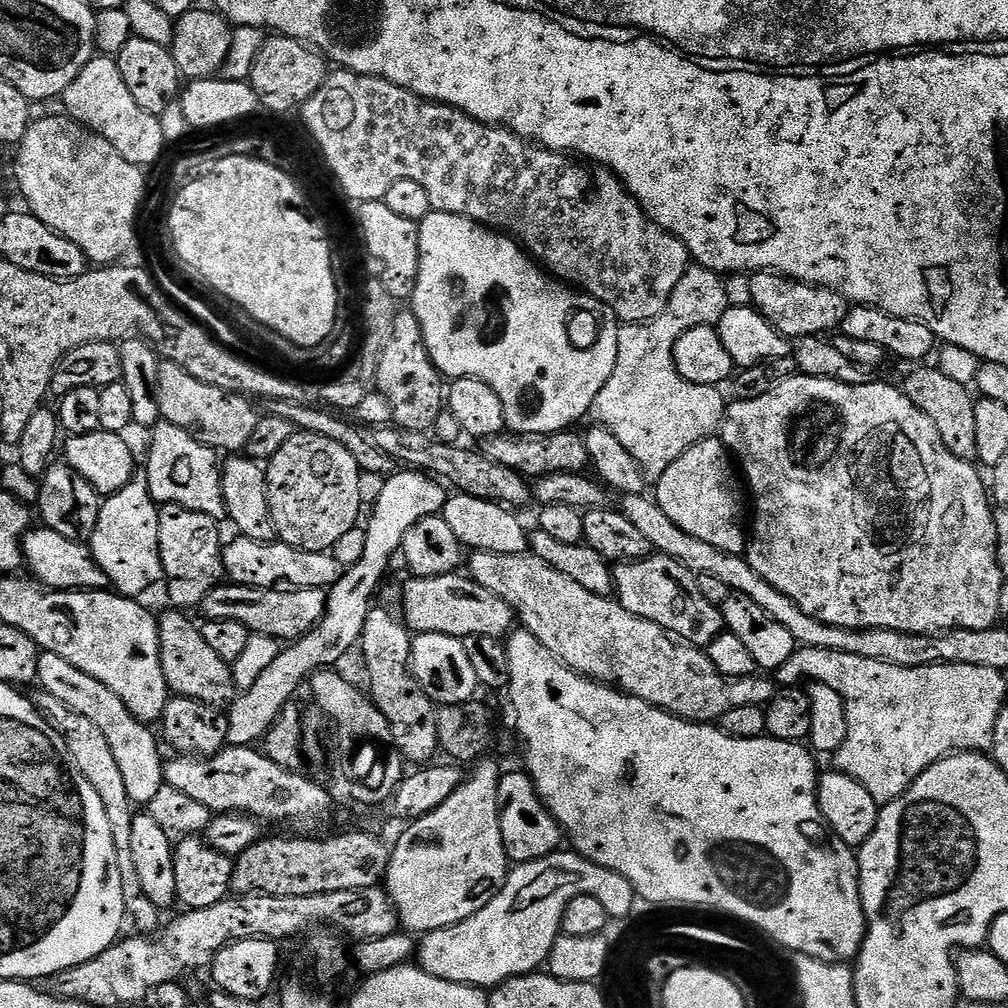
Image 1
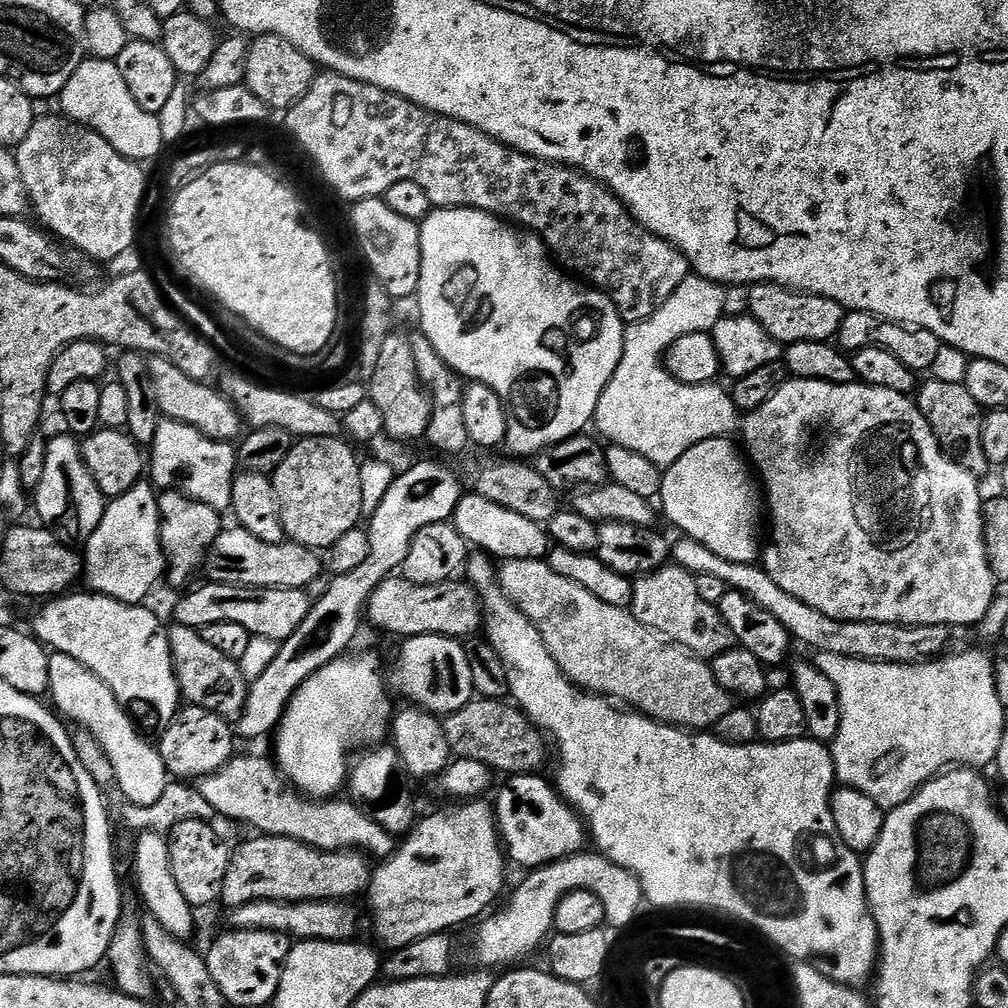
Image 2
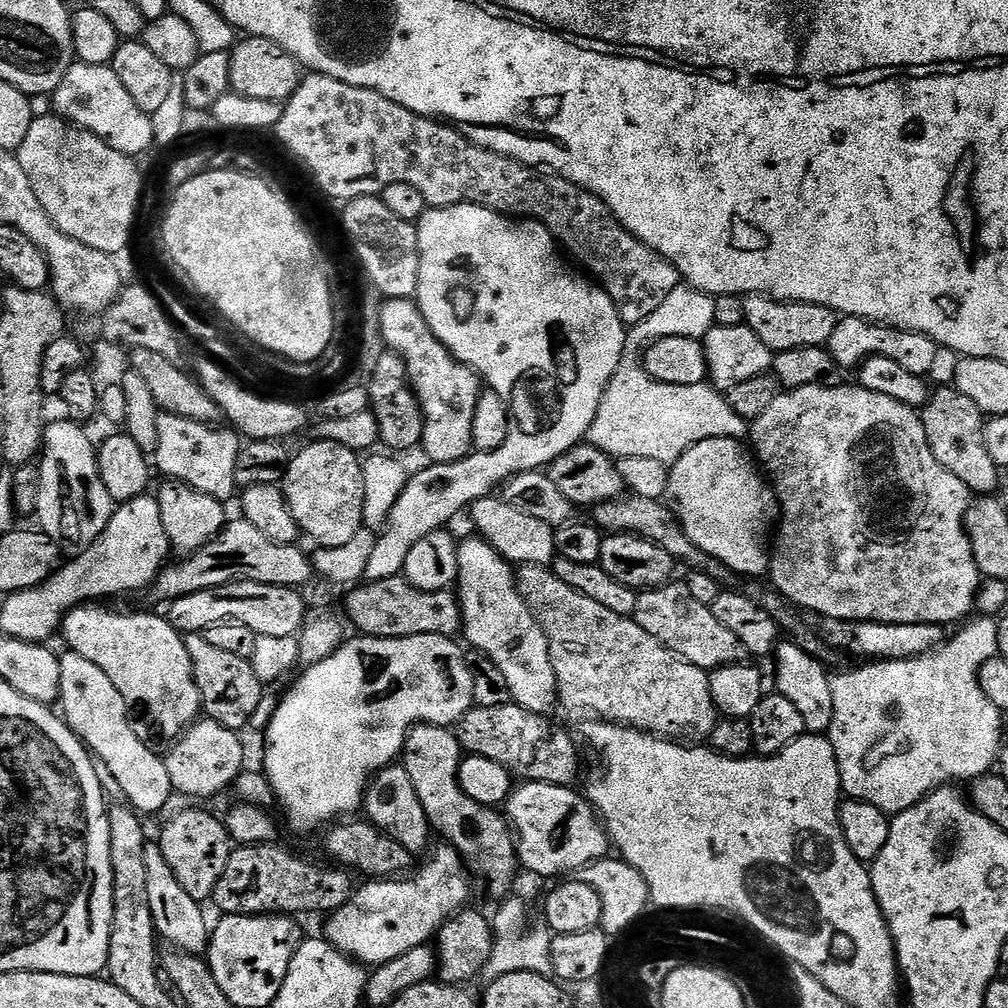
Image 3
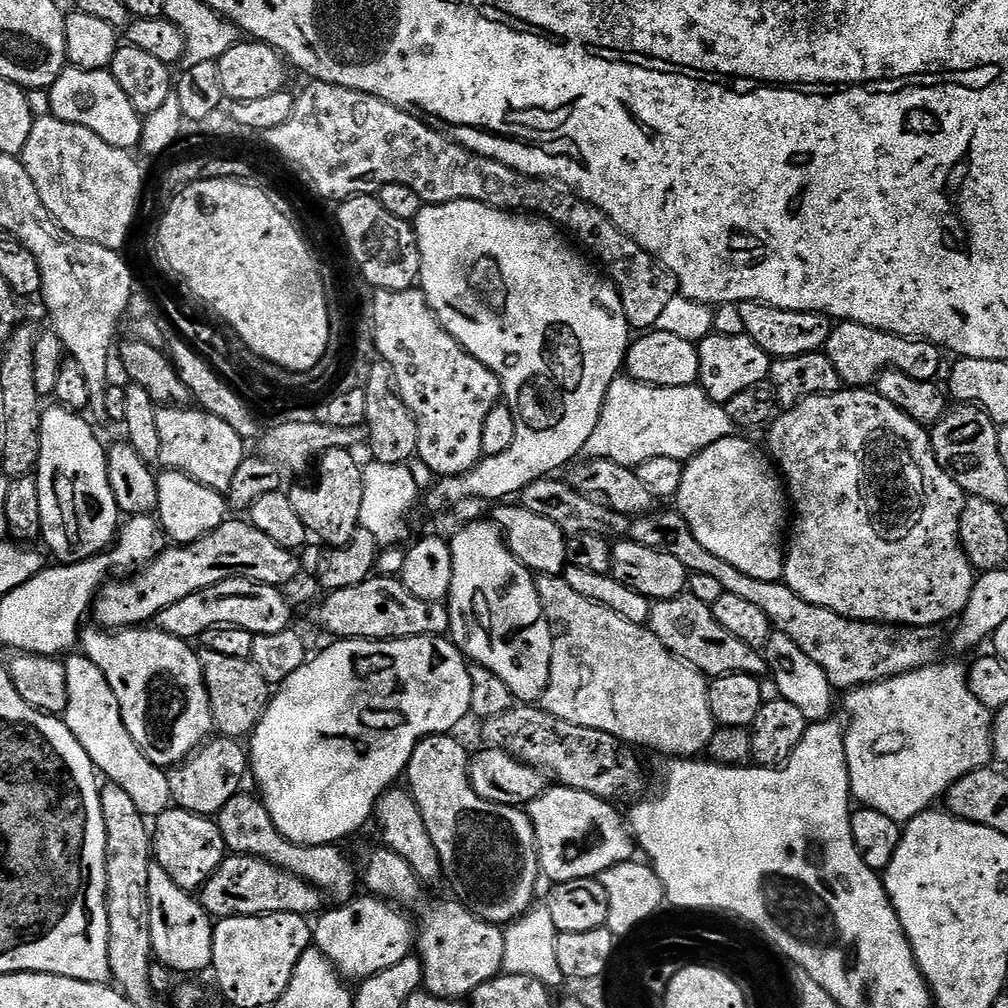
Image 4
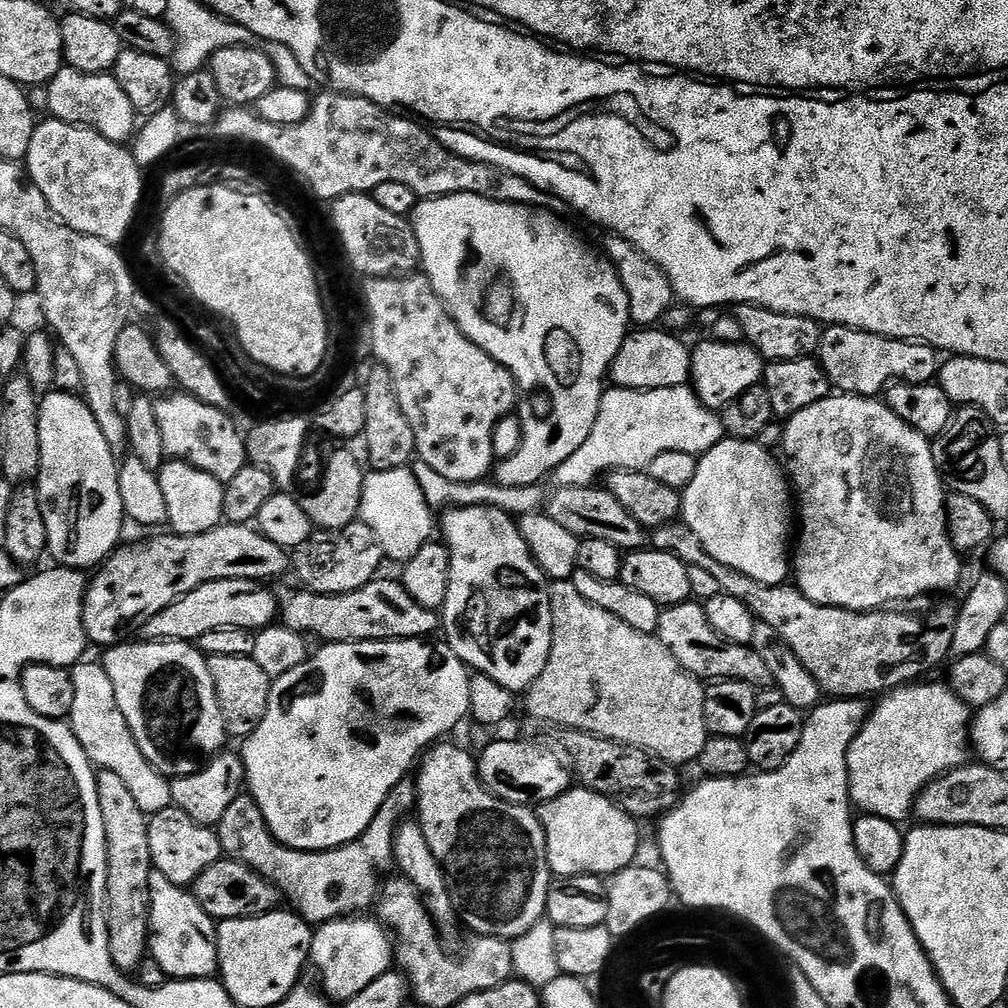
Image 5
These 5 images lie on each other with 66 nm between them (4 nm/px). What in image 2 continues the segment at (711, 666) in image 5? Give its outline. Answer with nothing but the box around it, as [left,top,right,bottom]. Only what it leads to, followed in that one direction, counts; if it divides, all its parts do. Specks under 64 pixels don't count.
[630,566,734,658]

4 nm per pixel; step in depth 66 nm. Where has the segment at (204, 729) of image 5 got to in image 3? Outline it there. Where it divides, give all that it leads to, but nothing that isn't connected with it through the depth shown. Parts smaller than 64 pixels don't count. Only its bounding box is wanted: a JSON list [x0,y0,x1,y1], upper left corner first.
[62,602,201,746]

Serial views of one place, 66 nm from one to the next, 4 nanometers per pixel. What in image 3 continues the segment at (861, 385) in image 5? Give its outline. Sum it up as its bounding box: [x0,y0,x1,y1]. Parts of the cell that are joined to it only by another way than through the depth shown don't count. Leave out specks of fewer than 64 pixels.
[827,316,938,377]

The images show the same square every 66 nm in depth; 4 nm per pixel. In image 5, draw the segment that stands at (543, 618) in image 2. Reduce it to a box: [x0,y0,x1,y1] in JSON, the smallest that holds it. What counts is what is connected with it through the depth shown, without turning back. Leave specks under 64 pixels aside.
[522,580,710,766]

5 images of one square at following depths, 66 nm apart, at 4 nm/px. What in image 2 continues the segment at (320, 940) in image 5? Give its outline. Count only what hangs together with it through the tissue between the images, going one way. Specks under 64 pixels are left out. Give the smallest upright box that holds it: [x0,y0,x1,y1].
[366,798,506,950]

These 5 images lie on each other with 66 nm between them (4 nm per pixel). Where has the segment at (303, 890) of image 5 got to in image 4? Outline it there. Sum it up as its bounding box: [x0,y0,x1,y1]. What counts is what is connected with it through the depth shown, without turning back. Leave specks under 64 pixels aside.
[215,790,358,902]

